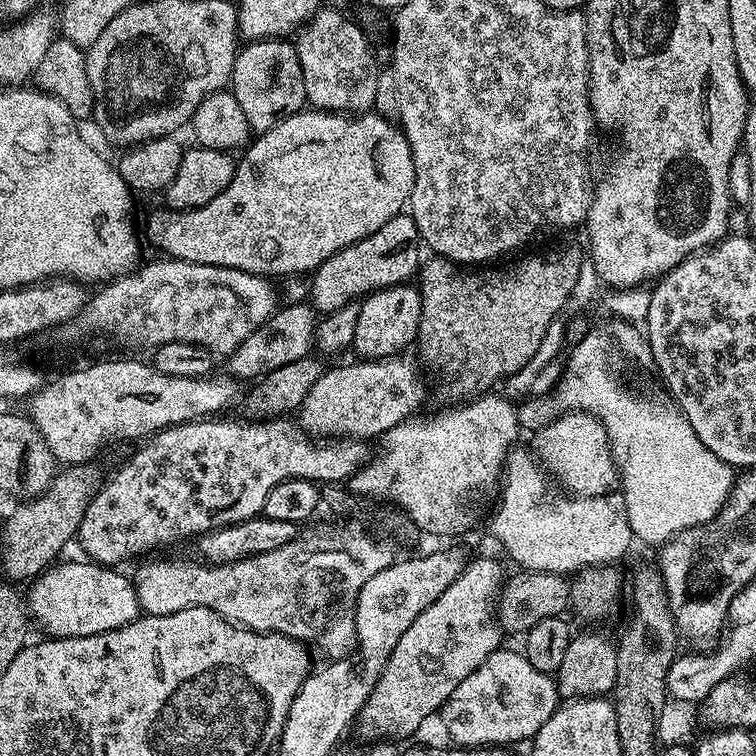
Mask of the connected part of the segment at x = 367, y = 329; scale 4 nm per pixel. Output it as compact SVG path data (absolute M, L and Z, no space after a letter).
M415 283L395 284L377 292L369 292L359 303L360 310L351 351L365 360L387 360L401 355L408 343L417 339L420 330L420 314L422 302L420 290Z

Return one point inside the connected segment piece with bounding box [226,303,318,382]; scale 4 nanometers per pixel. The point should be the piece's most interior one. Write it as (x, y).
(289, 334)

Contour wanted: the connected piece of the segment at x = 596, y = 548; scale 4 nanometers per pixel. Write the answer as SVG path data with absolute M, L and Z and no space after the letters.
M516 446L508 453L507 463L505 464L502 473L502 483L498 488L498 491L500 490L500 501L497 502L496 513L492 516L492 532L496 535L497 542L508 551L509 558L512 559L514 563L520 564L516 566L519 566L526 572L558 572L561 574L574 574L581 568L599 568L601 566L615 565L617 563L615 560L622 559L623 556L627 554L628 547L630 547L631 544L634 544L634 537L630 530L630 522L626 518L626 502L624 501L623 495L607 494L605 496L582 497L571 494L561 494L562 496L559 496L554 489L548 486L550 480L546 475L540 460L538 460L528 448L527 450L520 448L520 446Z

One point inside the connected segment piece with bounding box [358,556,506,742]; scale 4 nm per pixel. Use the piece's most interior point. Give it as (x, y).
(457, 632)

